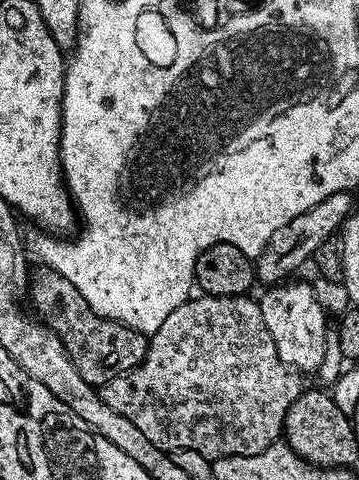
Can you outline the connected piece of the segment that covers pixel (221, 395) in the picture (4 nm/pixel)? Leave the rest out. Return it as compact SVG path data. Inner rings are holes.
M203 295L198 297L199 299L195 298L188 298L186 303L173 309L173 313L169 313L169 317L165 317L165 321L161 321L161 329L157 329L150 336L147 352L139 362L138 367L113 377L113 381L102 384L98 388L98 393L105 401L105 405L109 405L109 409L117 409L117 413L121 413L121 417L133 421L133 425L137 425L137 429L141 429L141 433L145 433L145 437L149 437L149 441L153 441L153 445L157 445L165 452L197 449L197 453L201 453L212 461L221 457L261 453L272 447L274 443L280 442L281 436L284 434L286 413L289 412L289 407L293 405L293 401L297 401L301 392L300 376L294 370L288 369L279 360L277 345L273 345L273 337L265 325L265 317L261 317L261 309L254 298L251 300L251 297L247 295Z

